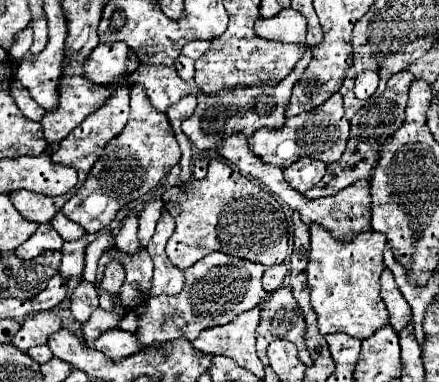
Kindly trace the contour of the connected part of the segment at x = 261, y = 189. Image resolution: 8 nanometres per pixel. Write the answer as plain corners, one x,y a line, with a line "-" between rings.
211,160
205,178
171,186
161,198
175,218
175,232
165,252
171,264
181,270
211,252
223,252
263,266
281,264
287,256
289,224
277,198
265,186
247,180
221,160

